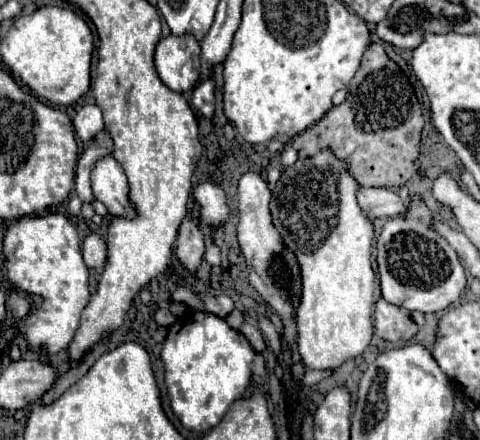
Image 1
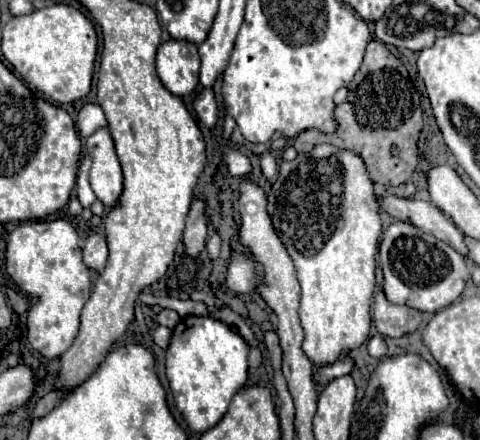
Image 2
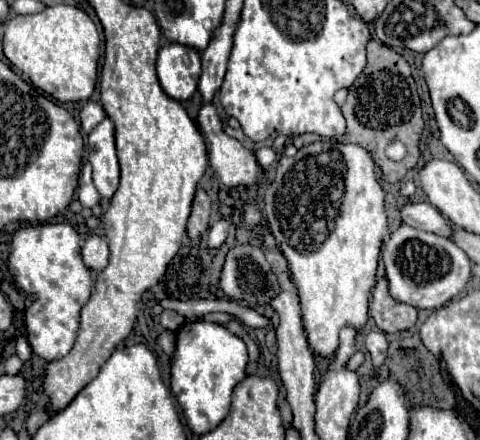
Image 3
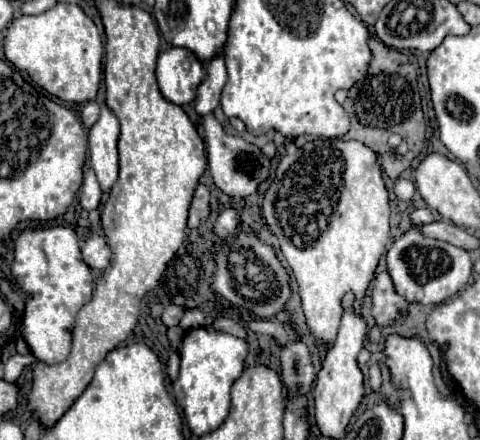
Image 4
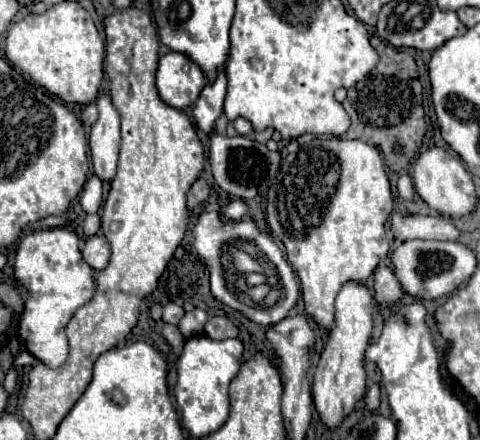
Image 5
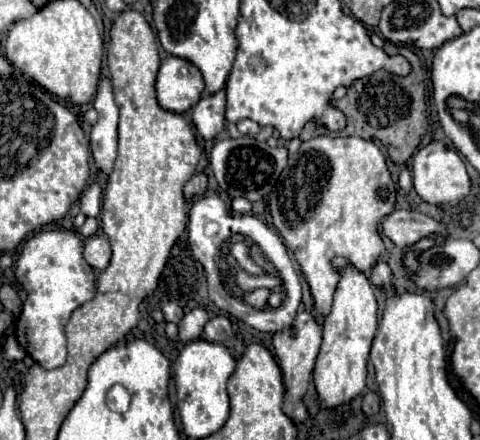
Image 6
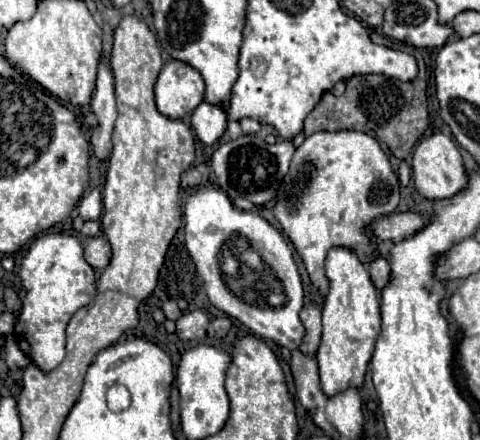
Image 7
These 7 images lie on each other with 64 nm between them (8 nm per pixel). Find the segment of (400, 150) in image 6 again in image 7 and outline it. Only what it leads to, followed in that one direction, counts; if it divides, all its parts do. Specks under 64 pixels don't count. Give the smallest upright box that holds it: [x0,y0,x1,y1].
[304,32,428,160]

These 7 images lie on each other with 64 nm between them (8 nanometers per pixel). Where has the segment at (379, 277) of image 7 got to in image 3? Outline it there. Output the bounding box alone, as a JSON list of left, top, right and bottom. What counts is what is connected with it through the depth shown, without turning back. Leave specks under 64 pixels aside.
[370,278,416,332]

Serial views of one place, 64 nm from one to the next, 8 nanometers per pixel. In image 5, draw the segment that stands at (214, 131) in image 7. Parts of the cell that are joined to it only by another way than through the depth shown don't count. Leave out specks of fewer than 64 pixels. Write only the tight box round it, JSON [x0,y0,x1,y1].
[194,72,226,134]

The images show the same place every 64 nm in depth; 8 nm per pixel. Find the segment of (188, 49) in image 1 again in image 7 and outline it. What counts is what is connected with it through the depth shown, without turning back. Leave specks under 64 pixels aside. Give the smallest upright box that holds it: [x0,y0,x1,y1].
[154,60,204,120]

